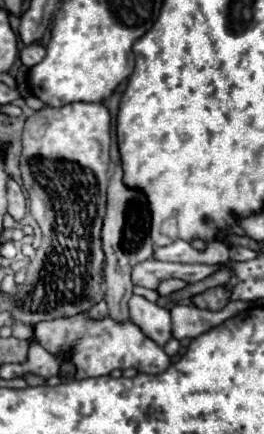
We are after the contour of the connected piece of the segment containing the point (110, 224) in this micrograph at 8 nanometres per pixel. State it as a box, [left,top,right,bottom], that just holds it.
[102,159,152,323]

